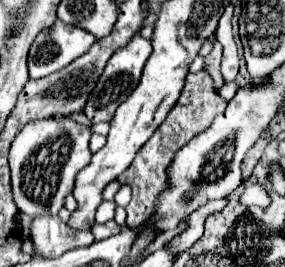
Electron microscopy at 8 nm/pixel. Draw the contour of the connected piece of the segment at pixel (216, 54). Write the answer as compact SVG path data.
M214 42L212 52L206 56L206 66L204 66L204 70L208 70L210 76L214 78L216 90L220 90L220 86L224 84L224 78L222 78L222 74L220 74L220 58L222 58L222 46L220 46L220 42Z

